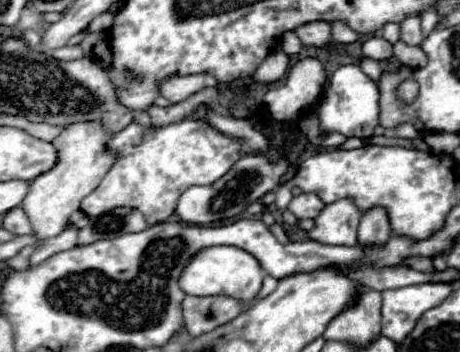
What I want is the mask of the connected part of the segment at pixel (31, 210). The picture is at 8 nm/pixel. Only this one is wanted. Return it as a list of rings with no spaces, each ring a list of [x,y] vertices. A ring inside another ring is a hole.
[[[78,122],[66,126],[64,132],[52,142],[58,150],[58,162],[52,170],[32,180],[28,196],[22,202],[22,208],[34,228],[34,238],[38,242],[54,238],[62,230],[66,230],[70,224],[70,216],[80,208],[82,198],[88,196],[110,170],[116,152],[108,150],[108,140],[110,134],[106,134],[98,122]]]

